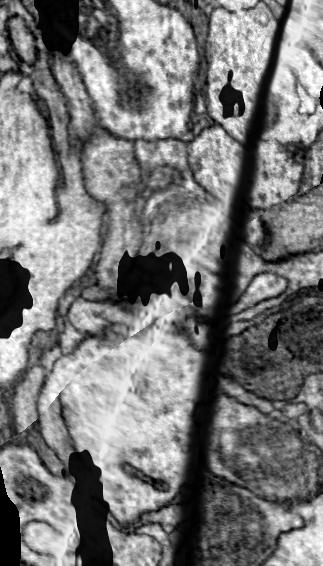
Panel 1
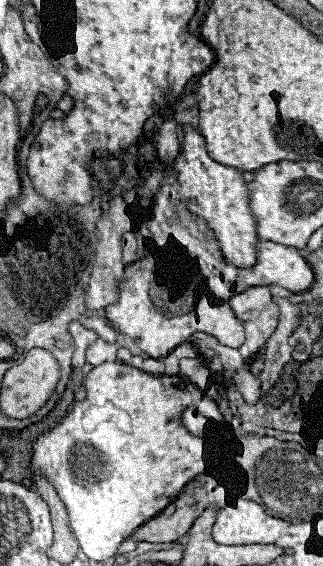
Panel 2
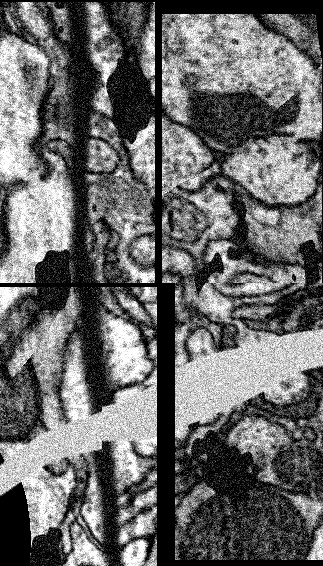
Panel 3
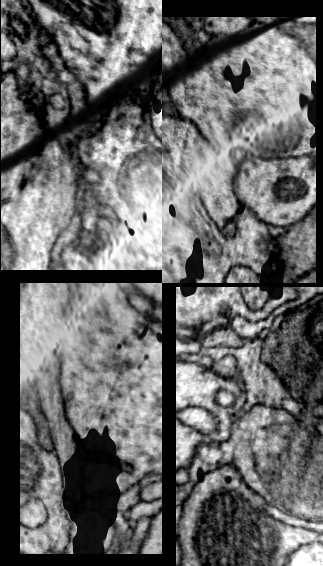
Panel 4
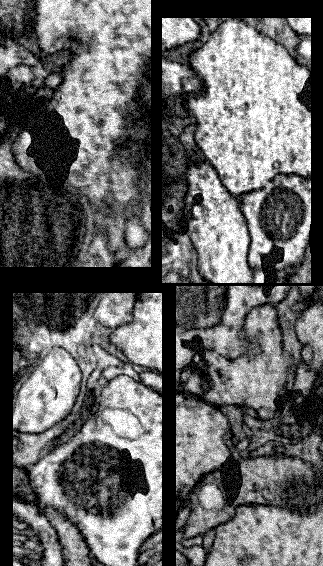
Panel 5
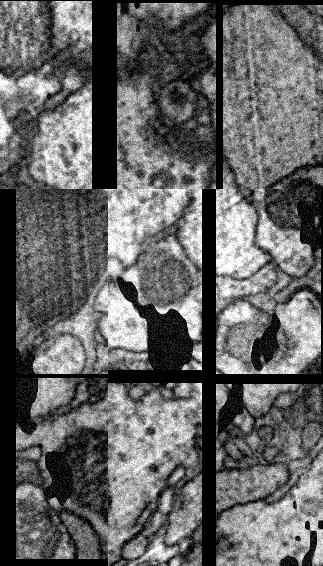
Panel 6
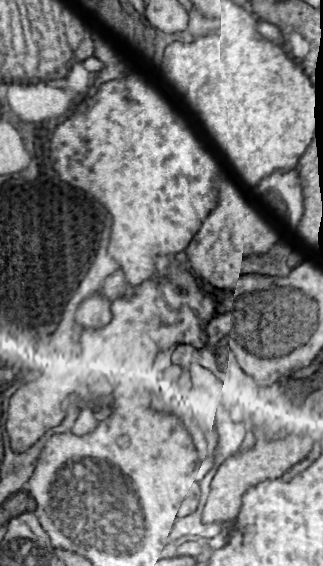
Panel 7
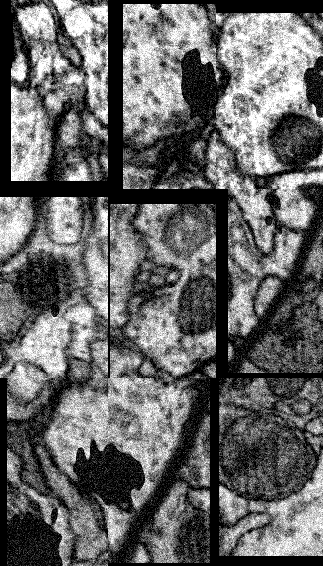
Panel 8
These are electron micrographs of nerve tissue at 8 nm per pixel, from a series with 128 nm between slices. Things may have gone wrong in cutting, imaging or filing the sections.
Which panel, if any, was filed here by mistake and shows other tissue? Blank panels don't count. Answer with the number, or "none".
none

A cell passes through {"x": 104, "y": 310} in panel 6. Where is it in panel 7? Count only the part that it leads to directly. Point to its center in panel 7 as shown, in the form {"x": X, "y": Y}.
{"x": 94, "y": 311}

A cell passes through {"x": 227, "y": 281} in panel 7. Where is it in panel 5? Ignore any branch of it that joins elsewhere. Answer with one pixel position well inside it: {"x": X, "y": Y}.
{"x": 215, "y": 223}

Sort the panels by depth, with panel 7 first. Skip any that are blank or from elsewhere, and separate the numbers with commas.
7, 6, 5, 2, 8, 4, 1, 3

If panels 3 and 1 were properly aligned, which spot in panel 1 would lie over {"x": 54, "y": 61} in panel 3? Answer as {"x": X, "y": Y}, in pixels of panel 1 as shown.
{"x": 49, "y": 87}

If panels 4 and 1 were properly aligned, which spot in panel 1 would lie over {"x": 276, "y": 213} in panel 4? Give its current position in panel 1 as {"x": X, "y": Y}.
{"x": 257, "y": 203}

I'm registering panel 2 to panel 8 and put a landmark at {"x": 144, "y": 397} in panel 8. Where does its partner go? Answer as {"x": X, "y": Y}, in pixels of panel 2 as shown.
{"x": 126, "y": 394}

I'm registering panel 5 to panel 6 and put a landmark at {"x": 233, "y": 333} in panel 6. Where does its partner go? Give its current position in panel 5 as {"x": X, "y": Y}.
{"x": 249, "y": 347}

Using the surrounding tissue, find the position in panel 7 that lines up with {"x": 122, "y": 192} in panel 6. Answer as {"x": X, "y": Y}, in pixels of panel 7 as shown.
{"x": 141, "y": 195}

